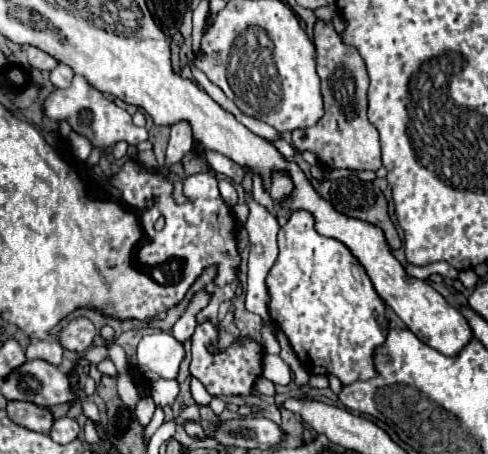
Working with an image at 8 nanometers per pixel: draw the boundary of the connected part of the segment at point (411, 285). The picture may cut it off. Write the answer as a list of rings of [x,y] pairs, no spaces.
[[[290,162],[290,172],[294,172],[294,200],[290,200],[290,204],[282,204],[282,208],[288,212],[290,208],[306,208],[308,212],[312,212],[316,218],[316,230],[322,236],[336,238],[348,246],[348,250],[364,266],[380,298],[398,314],[398,318],[408,326],[408,330],[414,332],[424,344],[432,346],[440,354],[456,356],[472,340],[472,330],[466,318],[460,314],[460,310],[450,306],[426,280],[410,280],[410,276],[406,276],[406,270],[392,256],[380,228],[374,228],[374,224],[366,224],[362,220],[354,220],[350,216],[342,216],[340,212],[334,212],[332,204],[318,196],[318,192],[306,180],[304,172],[294,162]]]

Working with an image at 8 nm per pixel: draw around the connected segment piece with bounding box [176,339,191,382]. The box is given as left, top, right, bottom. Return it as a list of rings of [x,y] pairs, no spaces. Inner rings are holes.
[[[191,339],[187,340],[184,343],[184,348],[186,350],[186,357],[182,361],[182,364],[180,364],[179,368],[179,374],[176,378],[178,382],[184,382],[188,379],[190,371],[189,371],[189,365],[191,362]]]

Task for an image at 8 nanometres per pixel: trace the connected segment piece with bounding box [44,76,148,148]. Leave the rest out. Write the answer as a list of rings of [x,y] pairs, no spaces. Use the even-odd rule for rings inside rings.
[[[74,76],[70,88],[66,90],[54,90],[46,100],[44,100],[44,114],[56,122],[66,120],[72,128],[72,132],[78,132],[80,136],[88,138],[92,146],[96,148],[110,148],[118,142],[128,142],[128,144],[138,144],[148,138],[146,128],[138,128],[132,124],[132,116],[118,108],[112,100],[108,100],[102,92],[92,88],[82,76]]]

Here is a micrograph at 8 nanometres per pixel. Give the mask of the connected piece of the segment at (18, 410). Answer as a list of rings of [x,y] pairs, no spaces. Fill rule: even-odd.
[[[8,402],[6,412],[14,424],[42,434],[50,434],[50,428],[56,420],[50,408],[36,406],[32,402]]]

